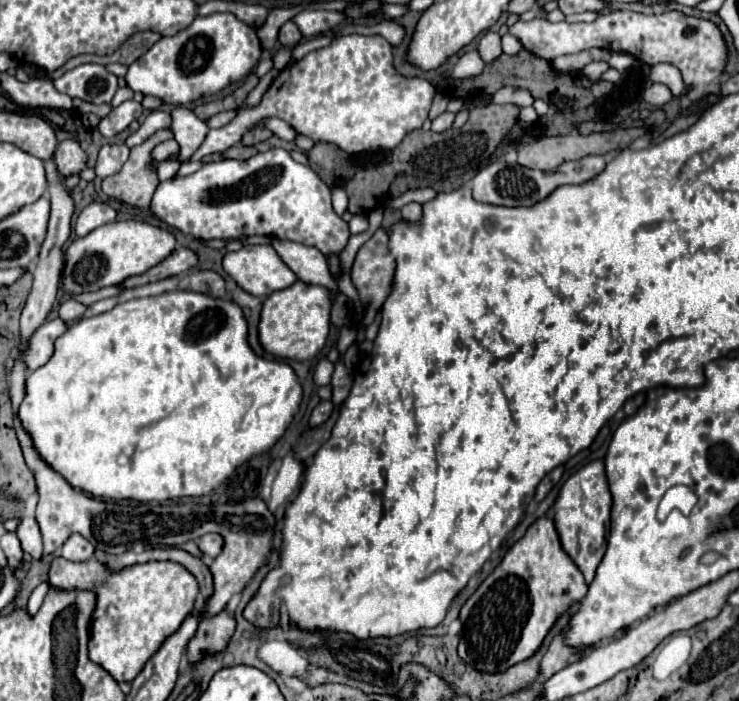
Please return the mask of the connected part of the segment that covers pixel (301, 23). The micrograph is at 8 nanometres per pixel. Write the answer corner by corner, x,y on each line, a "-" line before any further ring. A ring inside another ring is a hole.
300,11
292,21
298,25
304,37
316,37
336,27
342,19
346,17
338,11

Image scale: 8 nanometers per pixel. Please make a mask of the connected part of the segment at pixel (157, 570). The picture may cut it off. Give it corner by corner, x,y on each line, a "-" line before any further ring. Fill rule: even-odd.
54,557
48,571
48,585
54,591
92,591
96,595
96,609
92,615
92,629
88,641
90,661
106,669
118,683
130,683
144,667
144,663
156,653
168,635
172,635
180,623
192,613
198,595
198,583
190,571
172,561
148,561
124,567
120,571
110,571
102,561
90,559
88,563
72,563
64,557

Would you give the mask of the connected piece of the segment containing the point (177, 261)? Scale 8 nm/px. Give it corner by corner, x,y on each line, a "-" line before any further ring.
174,249
164,261
160,261
158,265
154,265
152,269
148,269
142,275
126,279
122,285
124,287
136,287
136,285
146,285
146,283
152,283
152,281
160,281
160,279
166,279
170,275
178,275
182,271
188,271
196,263
198,263
198,257
190,249

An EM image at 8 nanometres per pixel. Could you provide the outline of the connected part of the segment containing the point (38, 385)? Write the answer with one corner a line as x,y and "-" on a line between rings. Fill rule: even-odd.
168,291
168,293
162,293
162,295
156,295
156,297
144,297
144,299
130,299
126,303
118,303
112,311
106,311
102,315
96,315
96,317
82,317
78,319
72,327
66,329
64,335
60,335
56,341
54,341
54,355
50,357
50,361
46,365
42,365
40,369
36,369
34,373
30,373
26,377
26,395
24,395
24,401
20,403
20,409
18,409
18,417
22,421
22,427
26,429
26,433
32,437
32,443
34,443
34,449
38,451
38,455
42,457
42,461
46,465
50,465
56,473
60,473
74,489
82,489
86,493
90,493
92,497
98,497
98,499
112,499
112,501
118,501
118,499
136,499
140,503
148,503
148,501
166,501
166,499
176,499
176,497
200,497
200,495
206,495
210,493
212,489
216,489
228,475
234,473
234,469
244,463
246,459
270,449
278,437
286,431
286,427
290,425
294,413
298,411
298,405
302,401
302,387
294,375
294,371
286,365
286,363
280,363
280,361
268,361
268,359
262,359
258,355
254,355
254,351
250,349
248,341
246,341
246,335
248,335
248,327
246,327
246,319
242,315
242,309
228,301
228,299
212,299
208,295
200,295
200,293
190,293
190,291

